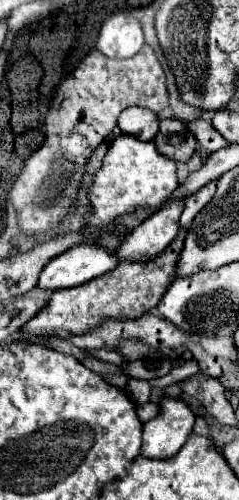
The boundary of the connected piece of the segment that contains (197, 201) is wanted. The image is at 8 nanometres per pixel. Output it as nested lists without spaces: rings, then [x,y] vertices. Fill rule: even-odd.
[[[209,182],[209,184],[203,186],[197,194],[191,194],[191,196],[185,200],[185,208],[183,208],[179,226],[181,226],[181,228],[187,228],[187,226],[193,222],[193,218],[205,208],[205,204],[213,198],[213,194],[215,194],[215,182]]]

